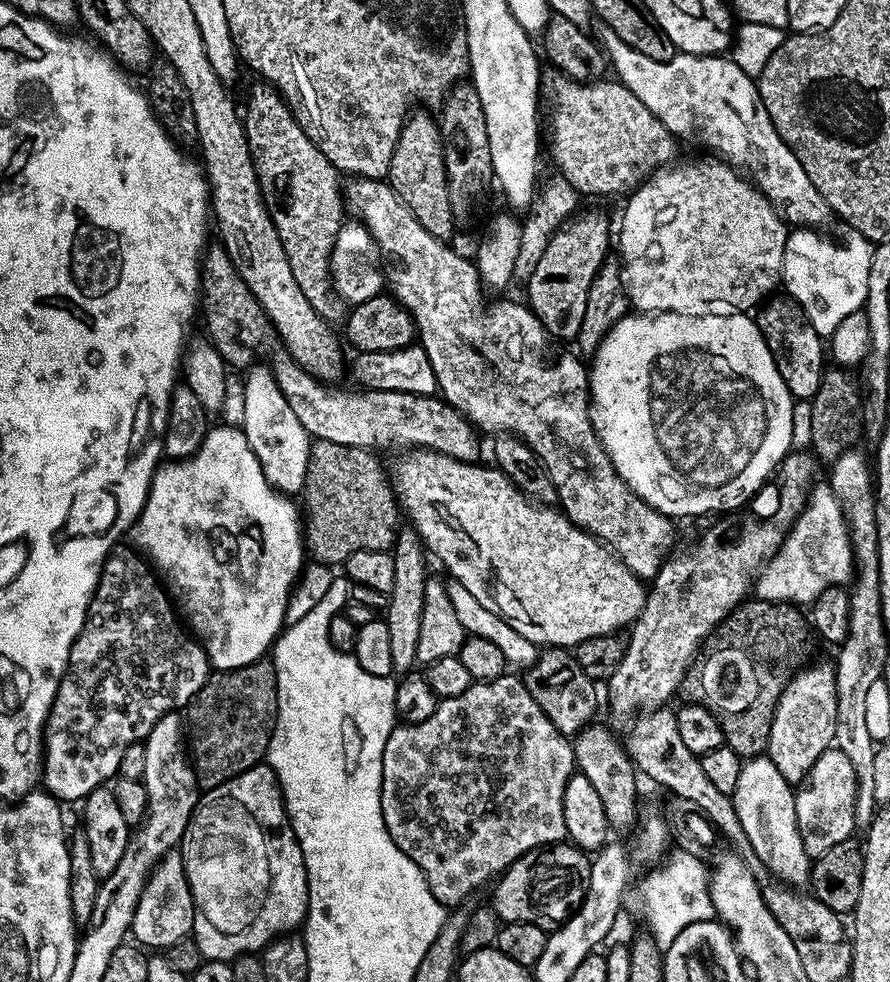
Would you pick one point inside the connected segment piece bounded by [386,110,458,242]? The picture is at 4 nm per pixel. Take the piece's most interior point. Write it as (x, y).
(417, 173)

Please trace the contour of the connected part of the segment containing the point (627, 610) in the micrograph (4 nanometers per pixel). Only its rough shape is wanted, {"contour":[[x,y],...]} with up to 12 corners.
{"contour":[[413,448],[425,549],[537,646],[639,618],[645,581],[495,466]]}

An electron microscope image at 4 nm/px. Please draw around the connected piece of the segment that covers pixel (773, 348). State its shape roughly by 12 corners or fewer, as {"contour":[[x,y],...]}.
{"contour":[[787,294],[754,319],[796,400],[825,369],[822,337]]}

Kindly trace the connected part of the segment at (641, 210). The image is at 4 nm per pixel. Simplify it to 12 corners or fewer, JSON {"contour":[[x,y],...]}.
{"contour":[[719,158],[653,172],[620,220],[633,309],[752,310],[790,231]]}

